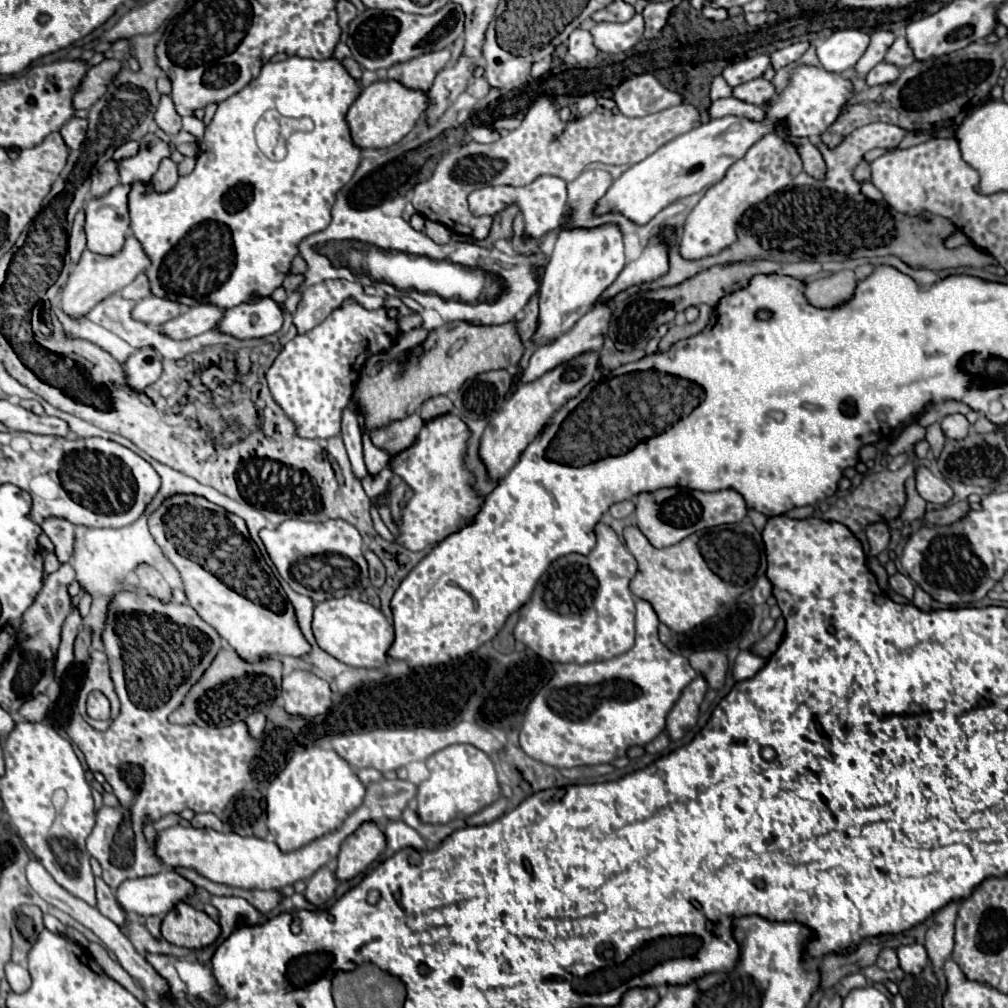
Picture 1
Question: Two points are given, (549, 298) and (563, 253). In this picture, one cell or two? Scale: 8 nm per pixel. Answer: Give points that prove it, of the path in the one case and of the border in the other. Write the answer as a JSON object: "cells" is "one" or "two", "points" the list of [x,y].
{"cells":"one","points":[[556,275]]}

